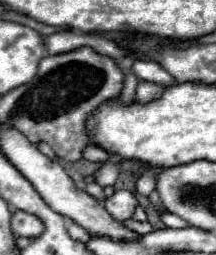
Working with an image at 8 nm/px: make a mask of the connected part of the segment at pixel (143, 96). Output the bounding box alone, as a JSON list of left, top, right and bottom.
[137,81,165,103]

